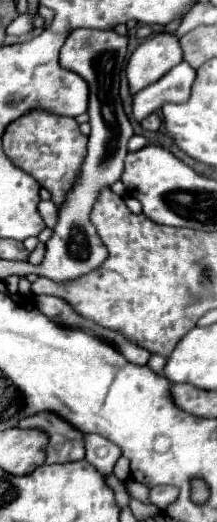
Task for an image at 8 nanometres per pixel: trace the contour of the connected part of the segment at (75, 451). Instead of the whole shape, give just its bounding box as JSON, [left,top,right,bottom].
[18,413,84,465]

